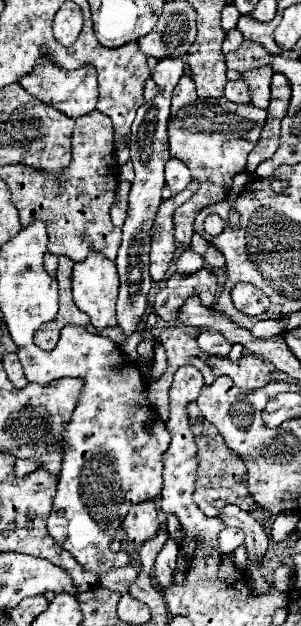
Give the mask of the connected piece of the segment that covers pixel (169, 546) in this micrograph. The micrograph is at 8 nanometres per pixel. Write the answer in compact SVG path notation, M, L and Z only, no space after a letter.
M170 538L164 548L158 552L156 566L154 566L154 578L160 590L168 588L172 584L174 572L176 572L176 556L178 556L178 544Z

